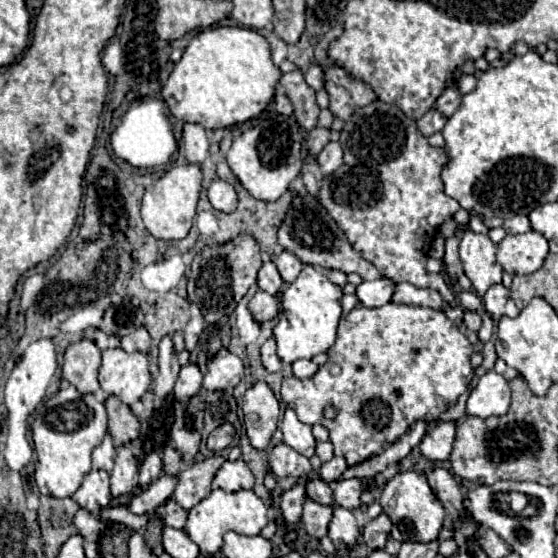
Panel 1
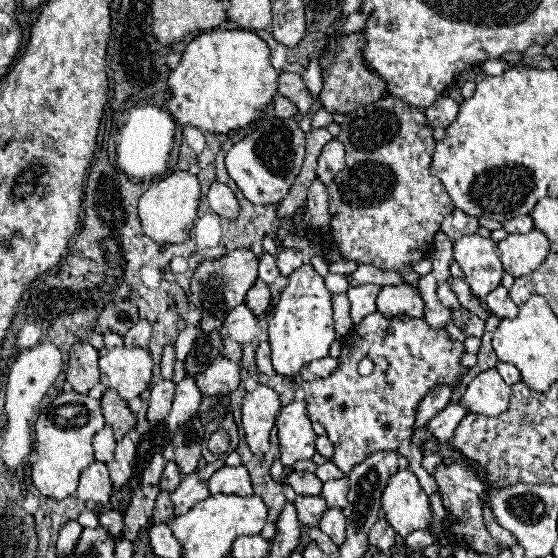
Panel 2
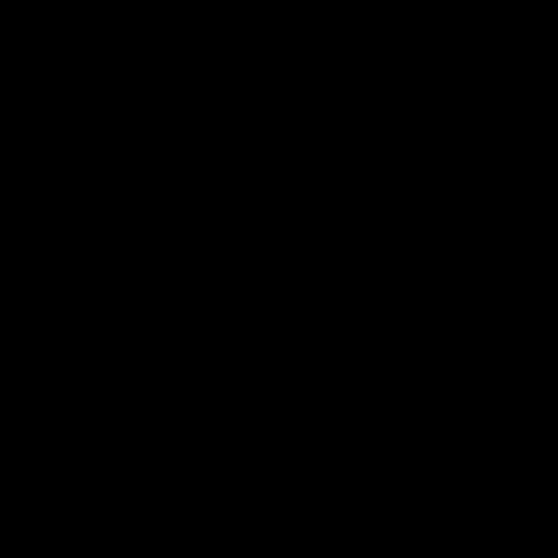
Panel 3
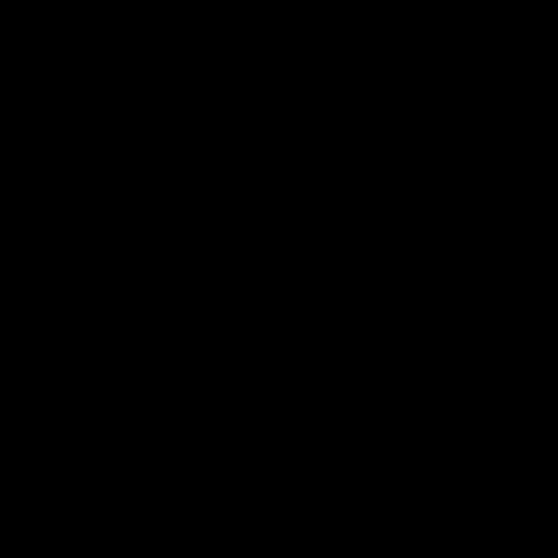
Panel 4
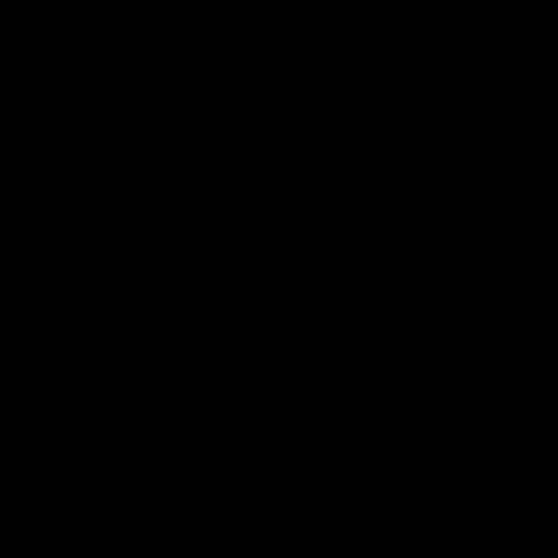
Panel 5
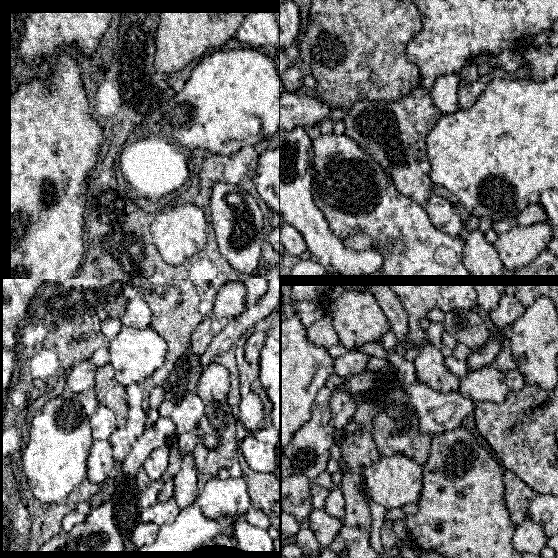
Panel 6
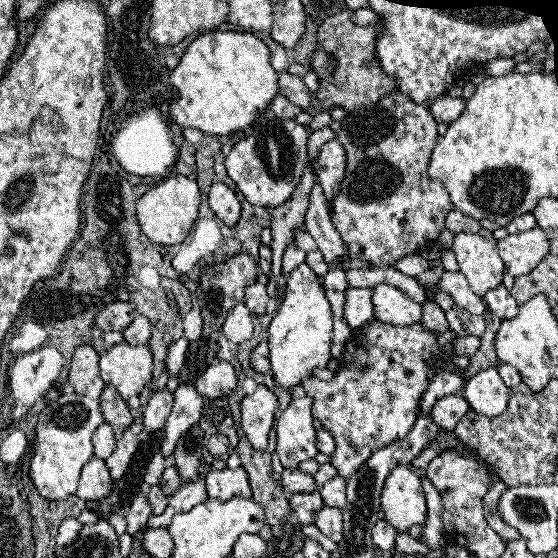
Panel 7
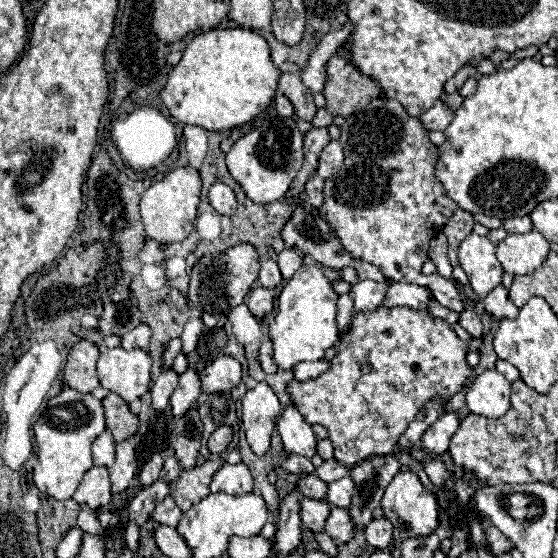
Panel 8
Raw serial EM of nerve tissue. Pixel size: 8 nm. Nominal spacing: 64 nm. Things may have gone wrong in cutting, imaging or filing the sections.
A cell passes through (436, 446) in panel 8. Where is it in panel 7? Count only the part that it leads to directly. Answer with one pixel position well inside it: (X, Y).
(448, 412)

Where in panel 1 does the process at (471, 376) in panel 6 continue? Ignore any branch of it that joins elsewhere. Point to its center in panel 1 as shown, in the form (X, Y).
(491, 397)

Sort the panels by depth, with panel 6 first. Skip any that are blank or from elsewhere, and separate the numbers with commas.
6, 7, 2, 8, 1

